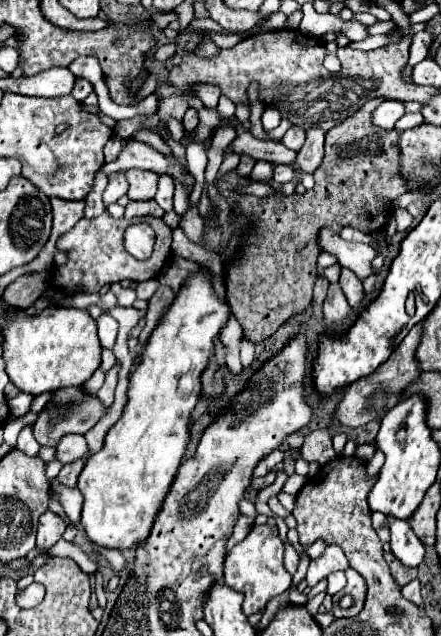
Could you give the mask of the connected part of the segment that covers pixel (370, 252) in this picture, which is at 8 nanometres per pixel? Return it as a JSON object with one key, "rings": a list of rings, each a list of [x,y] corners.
{"rings":[[[323,232],[321,234],[321,248],[325,252],[331,252],[337,256],[341,266],[347,266],[349,270],[353,270],[357,274],[359,280],[369,278],[371,274],[375,274],[371,262],[377,256],[377,252],[373,250],[373,246],[369,244],[357,244],[357,242],[345,242],[339,238],[339,234],[333,232]]]}

